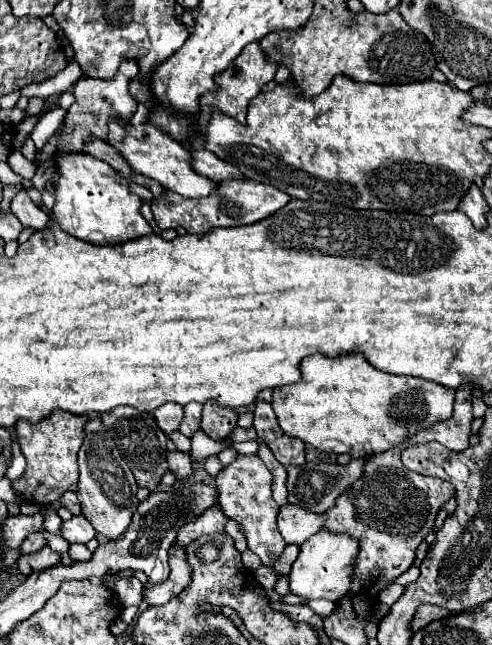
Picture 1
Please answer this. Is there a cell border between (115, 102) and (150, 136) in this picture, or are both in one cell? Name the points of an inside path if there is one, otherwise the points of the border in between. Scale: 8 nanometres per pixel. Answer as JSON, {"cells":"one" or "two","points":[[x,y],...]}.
{"cells":"two","points":[[108,142],[111,120],[118,120],[119,124],[124,126],[136,111]]}

